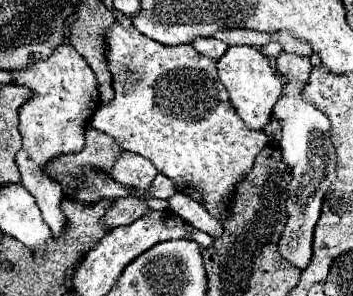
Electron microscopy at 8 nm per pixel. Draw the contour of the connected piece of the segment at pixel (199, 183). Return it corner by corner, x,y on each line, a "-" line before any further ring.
115,22
107,34
107,64
113,72
115,100
101,106
91,126
109,134
123,150
147,156
159,174
171,178
175,188
193,196
219,222
231,216
239,182
251,172
255,156
267,146
265,132
253,132
235,114
227,90
219,84
217,62
199,54
193,46
163,46
139,30
125,30

